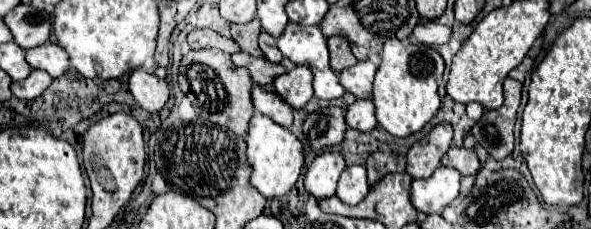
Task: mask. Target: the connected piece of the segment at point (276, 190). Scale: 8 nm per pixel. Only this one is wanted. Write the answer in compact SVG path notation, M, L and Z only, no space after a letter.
M256 112L250 120L250 132L246 136L246 144L248 144L250 164L254 164L254 176L250 180L254 184L254 188L264 198L286 196L294 188L294 184L296 184L296 180L304 168L304 146L302 146L302 142L288 128L282 128L274 120Z

